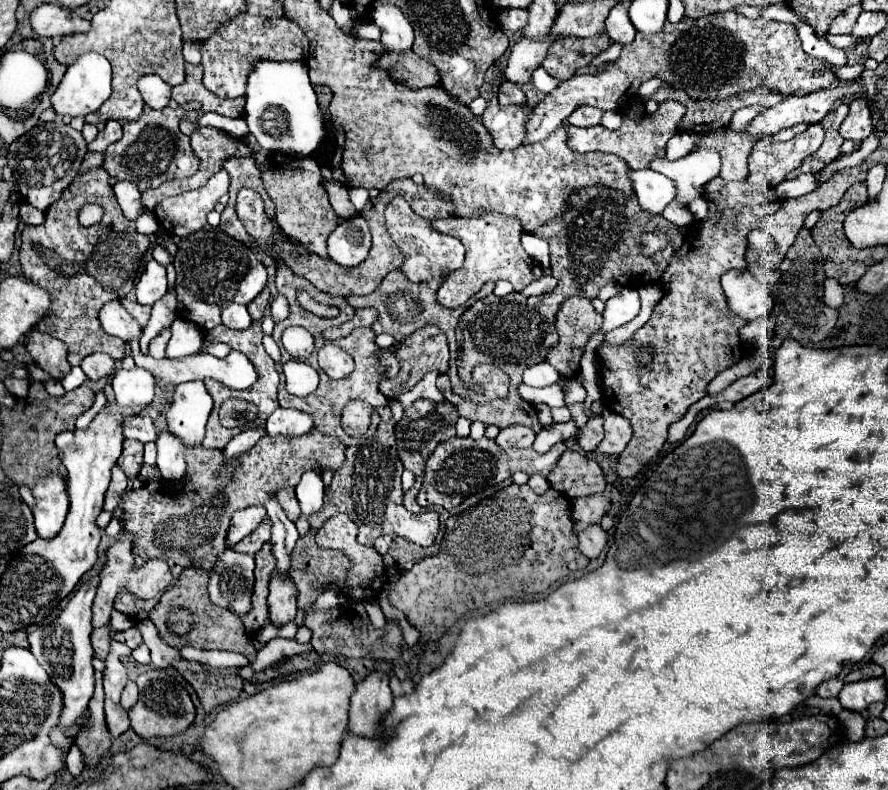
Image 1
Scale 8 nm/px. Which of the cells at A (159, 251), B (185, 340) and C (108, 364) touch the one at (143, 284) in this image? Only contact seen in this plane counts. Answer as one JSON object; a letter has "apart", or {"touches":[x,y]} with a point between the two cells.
{"A":{"touches":[158,262]},"B":"apart","C":"apart"}

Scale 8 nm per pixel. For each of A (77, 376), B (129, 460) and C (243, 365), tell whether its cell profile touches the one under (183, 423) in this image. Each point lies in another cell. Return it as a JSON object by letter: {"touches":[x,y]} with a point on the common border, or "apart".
{"A":"apart","B":"apart","C":{"touches":[189,380]}}

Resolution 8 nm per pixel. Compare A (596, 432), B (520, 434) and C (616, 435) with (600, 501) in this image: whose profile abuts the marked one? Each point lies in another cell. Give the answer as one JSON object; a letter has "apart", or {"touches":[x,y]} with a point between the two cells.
{"A":"apart","B":"apart","C":"apart"}

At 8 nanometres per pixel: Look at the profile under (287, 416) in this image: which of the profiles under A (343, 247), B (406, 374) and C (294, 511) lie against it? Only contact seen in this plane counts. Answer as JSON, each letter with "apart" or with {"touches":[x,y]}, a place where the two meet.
{"A":"apart","B":"apart","C":"apart"}

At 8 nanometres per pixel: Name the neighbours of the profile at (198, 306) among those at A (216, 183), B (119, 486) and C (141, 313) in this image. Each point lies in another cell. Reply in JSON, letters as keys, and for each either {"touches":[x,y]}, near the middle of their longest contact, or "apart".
{"A":{"touches":[193,232]},"B":"apart","C":"apart"}

